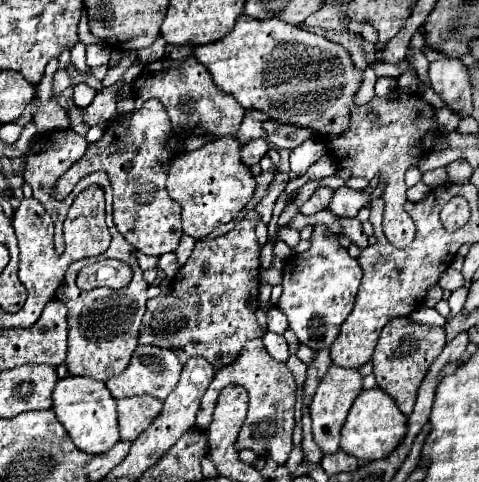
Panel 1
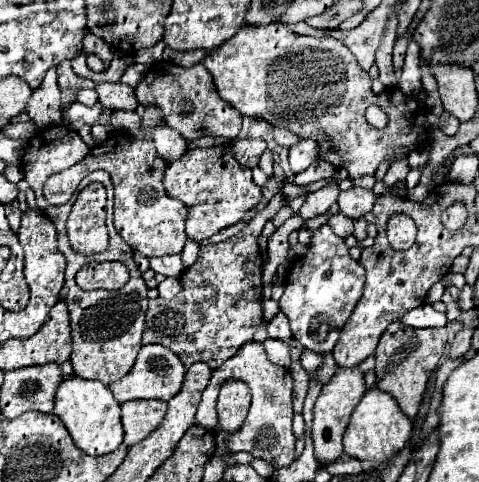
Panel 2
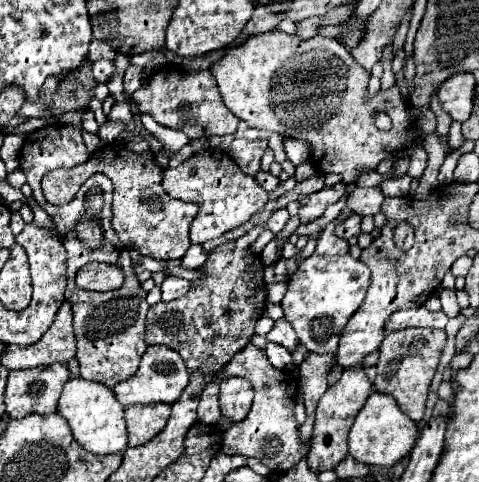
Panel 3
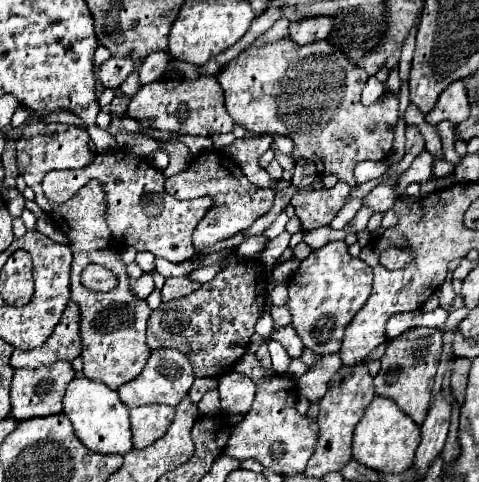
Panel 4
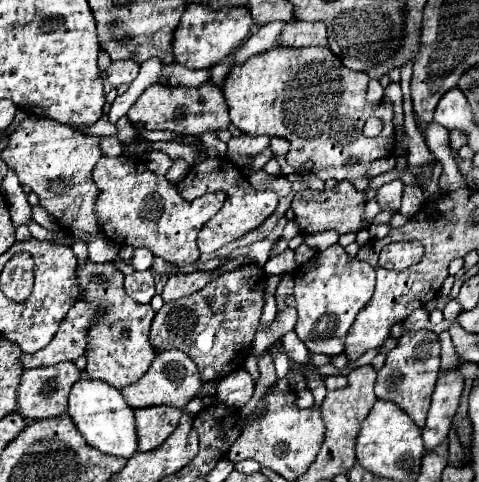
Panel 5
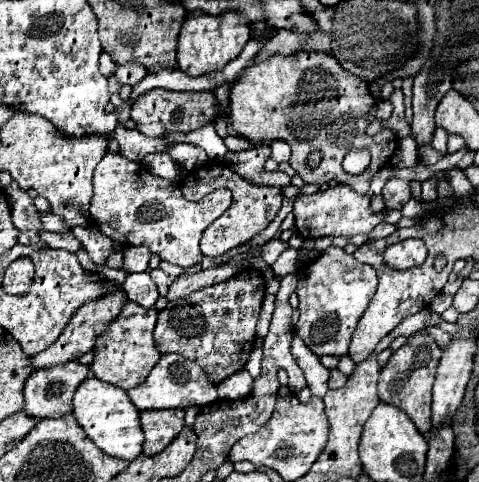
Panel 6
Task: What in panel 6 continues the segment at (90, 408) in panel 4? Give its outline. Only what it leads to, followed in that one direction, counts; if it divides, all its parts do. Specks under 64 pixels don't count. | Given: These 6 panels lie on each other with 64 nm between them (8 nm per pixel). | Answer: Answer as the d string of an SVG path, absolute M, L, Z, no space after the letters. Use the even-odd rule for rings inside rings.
M88 378L84 380L72 398L72 416L78 420L86 436L106 454L134 460L138 454L142 454L142 442L144 434L140 428L140 412L136 406L128 400L128 394L122 388L116 388L114 384Z

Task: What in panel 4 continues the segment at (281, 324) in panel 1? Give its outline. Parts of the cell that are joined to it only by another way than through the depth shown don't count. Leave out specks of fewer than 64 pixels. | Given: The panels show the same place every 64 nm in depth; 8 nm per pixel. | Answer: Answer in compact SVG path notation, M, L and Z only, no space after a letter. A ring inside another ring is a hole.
M288 324L288 326L282 326L282 328L276 328L274 332L272 332L272 340L276 340L276 342L280 342L286 350L288 350L288 354L292 356L292 358L298 358L300 354L302 354L302 344L300 344L300 336L296 336L296 330L292 328L292 324Z

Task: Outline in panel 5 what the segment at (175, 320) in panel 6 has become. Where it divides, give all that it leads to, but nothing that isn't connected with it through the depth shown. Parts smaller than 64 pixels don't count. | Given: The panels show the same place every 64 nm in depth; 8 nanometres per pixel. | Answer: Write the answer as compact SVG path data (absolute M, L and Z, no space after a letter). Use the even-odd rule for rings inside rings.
M246 264L242 268L236 268L232 272L226 272L222 276L218 276L216 280L208 282L202 290L194 292L192 296L174 300L174 302L166 302L154 316L152 326L150 326L150 344L156 352L160 350L172 350L178 348L184 354L188 354L194 364L200 370L200 378L202 380L220 380L226 374L238 370L244 366L248 354L250 354L250 346L252 346L252 338L256 334L256 328L260 324L260 316L262 316L262 306L264 306L264 288L266 288L266 274L262 270L262 266L258 264Z

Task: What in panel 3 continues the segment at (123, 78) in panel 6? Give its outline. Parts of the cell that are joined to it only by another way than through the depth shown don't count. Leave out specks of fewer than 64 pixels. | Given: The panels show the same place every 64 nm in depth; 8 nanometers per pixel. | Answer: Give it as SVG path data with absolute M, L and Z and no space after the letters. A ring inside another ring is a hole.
M96 60L96 62L90 62L90 68L92 68L92 74L94 74L96 82L106 82L110 78L110 74L114 72L112 60Z

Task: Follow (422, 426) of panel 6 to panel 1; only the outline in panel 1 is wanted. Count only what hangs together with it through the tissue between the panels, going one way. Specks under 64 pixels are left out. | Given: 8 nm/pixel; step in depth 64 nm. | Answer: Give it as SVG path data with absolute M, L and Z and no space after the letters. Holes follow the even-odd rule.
M408 316L406 318L392 318L382 328L374 356L372 356L374 376L376 376L378 386L396 400L398 408L406 416L408 416L408 412L412 412L412 404L414 404L414 398L416 398L416 392L418 392L422 378L426 376L432 360L442 352L444 344L446 344L444 328L414 322Z

